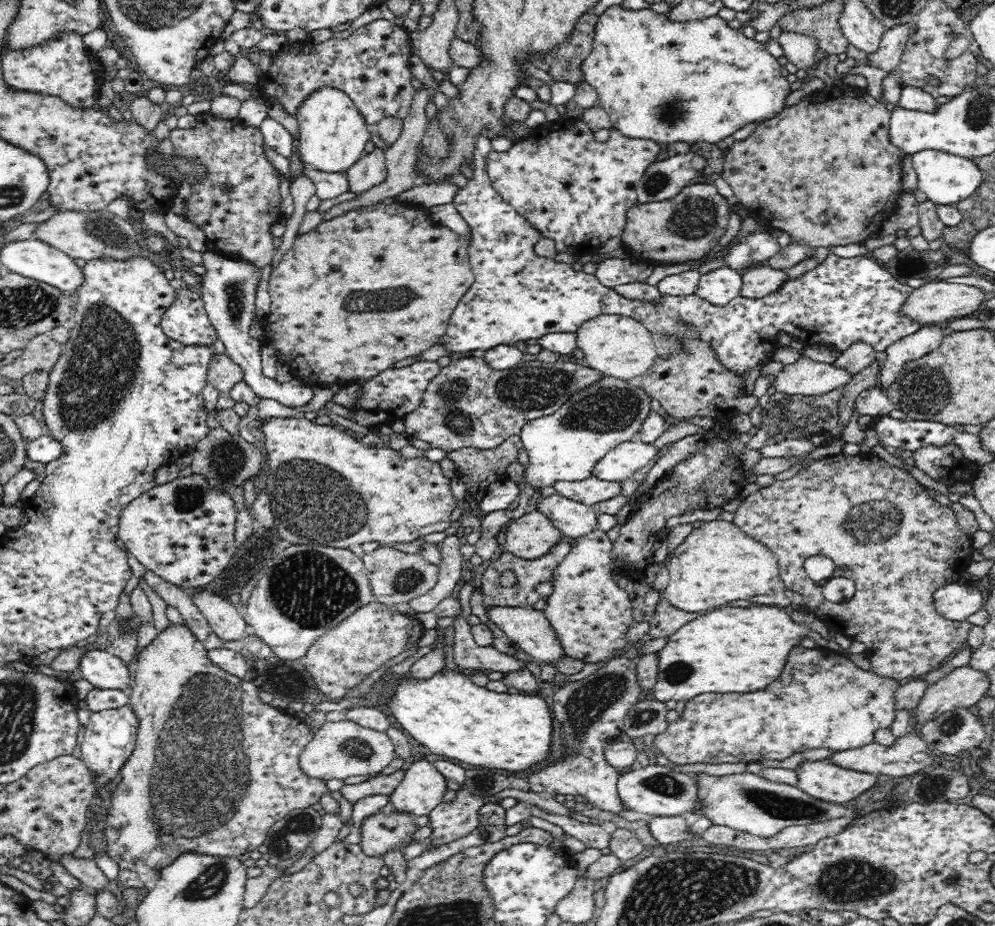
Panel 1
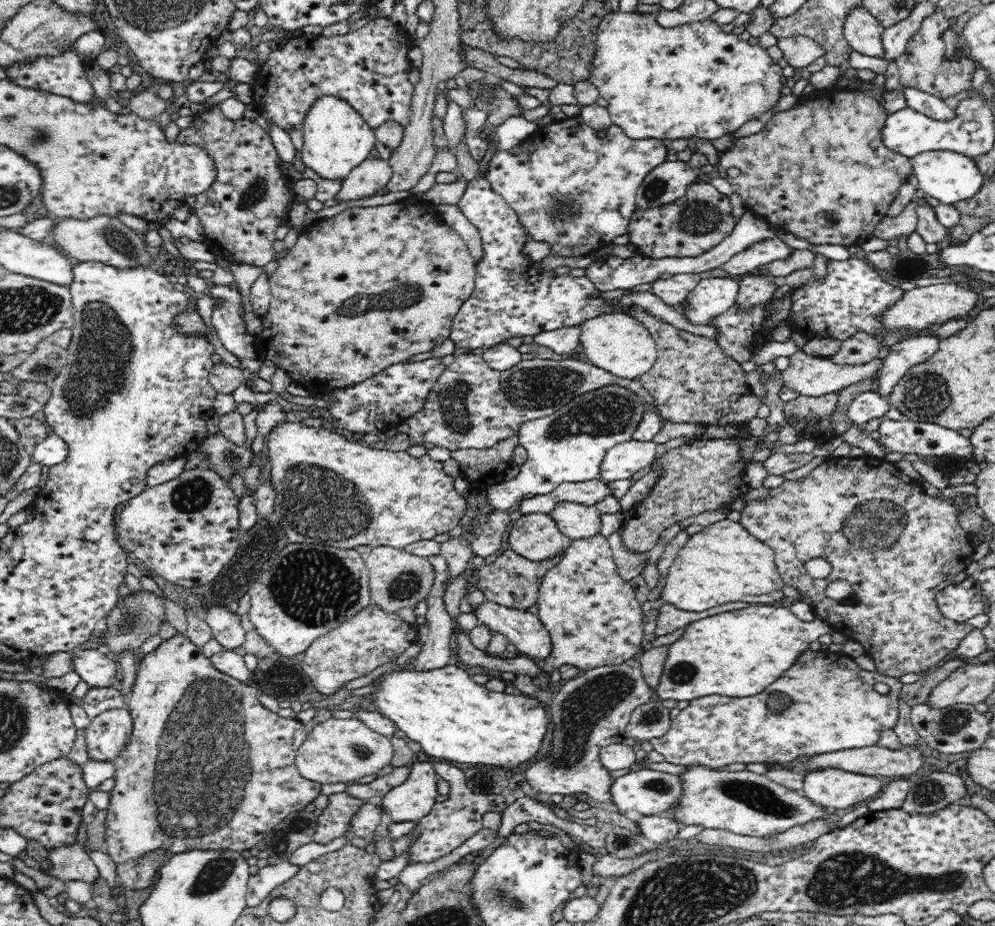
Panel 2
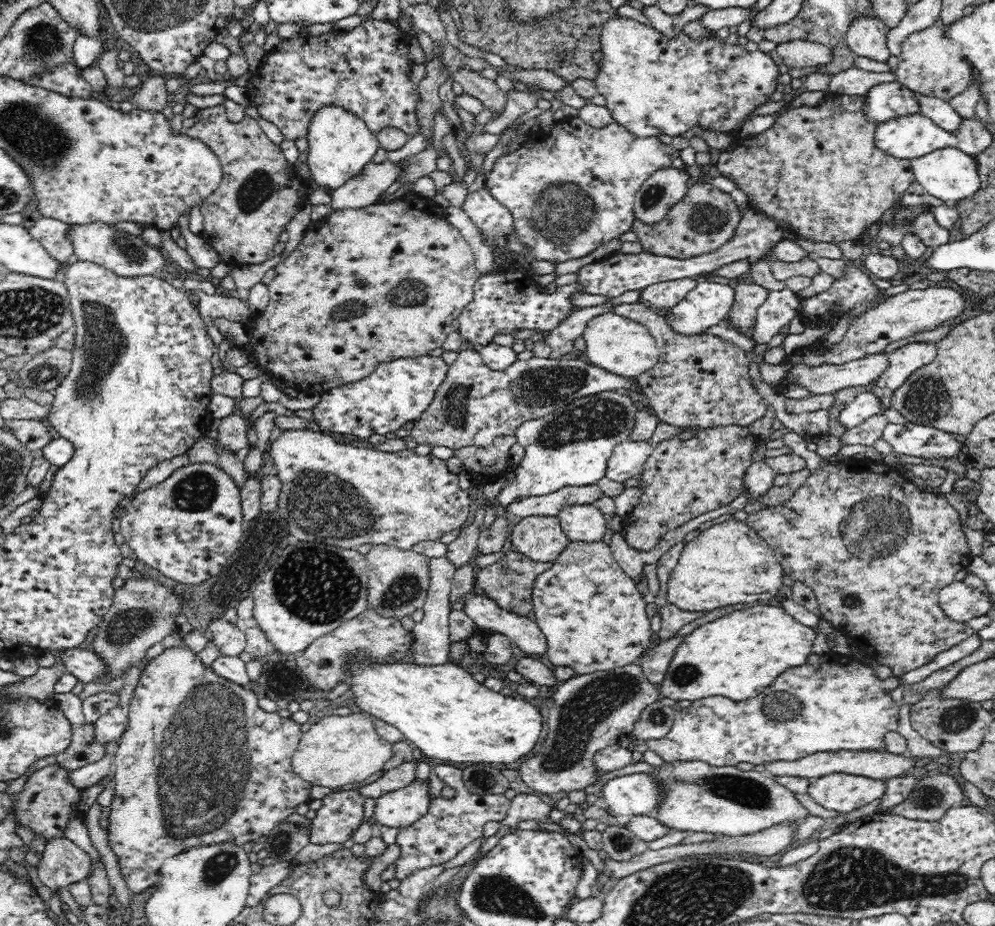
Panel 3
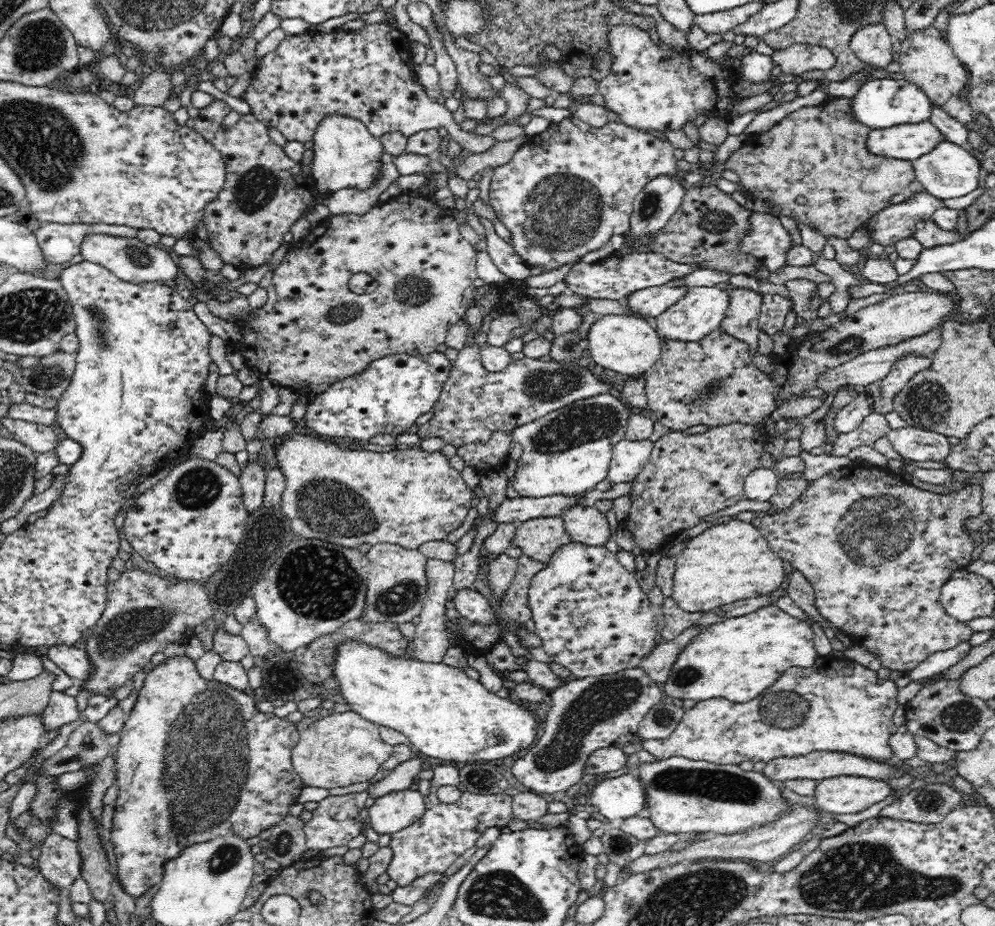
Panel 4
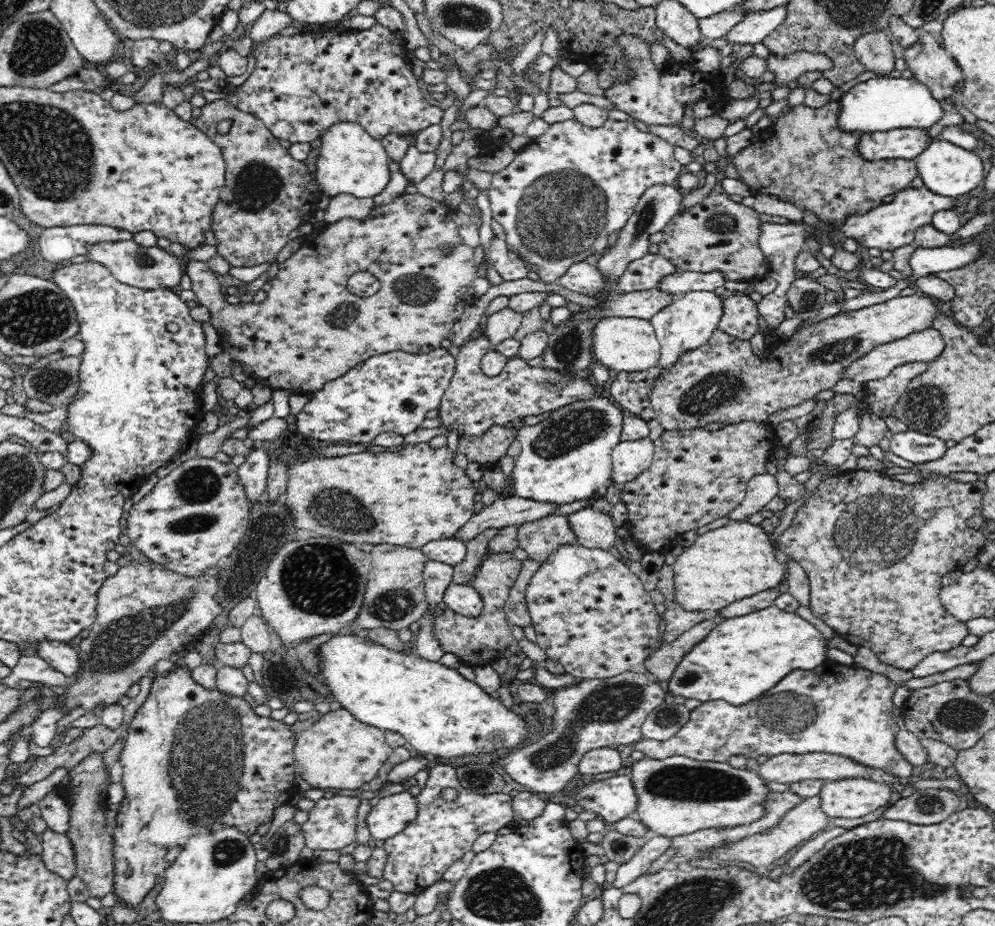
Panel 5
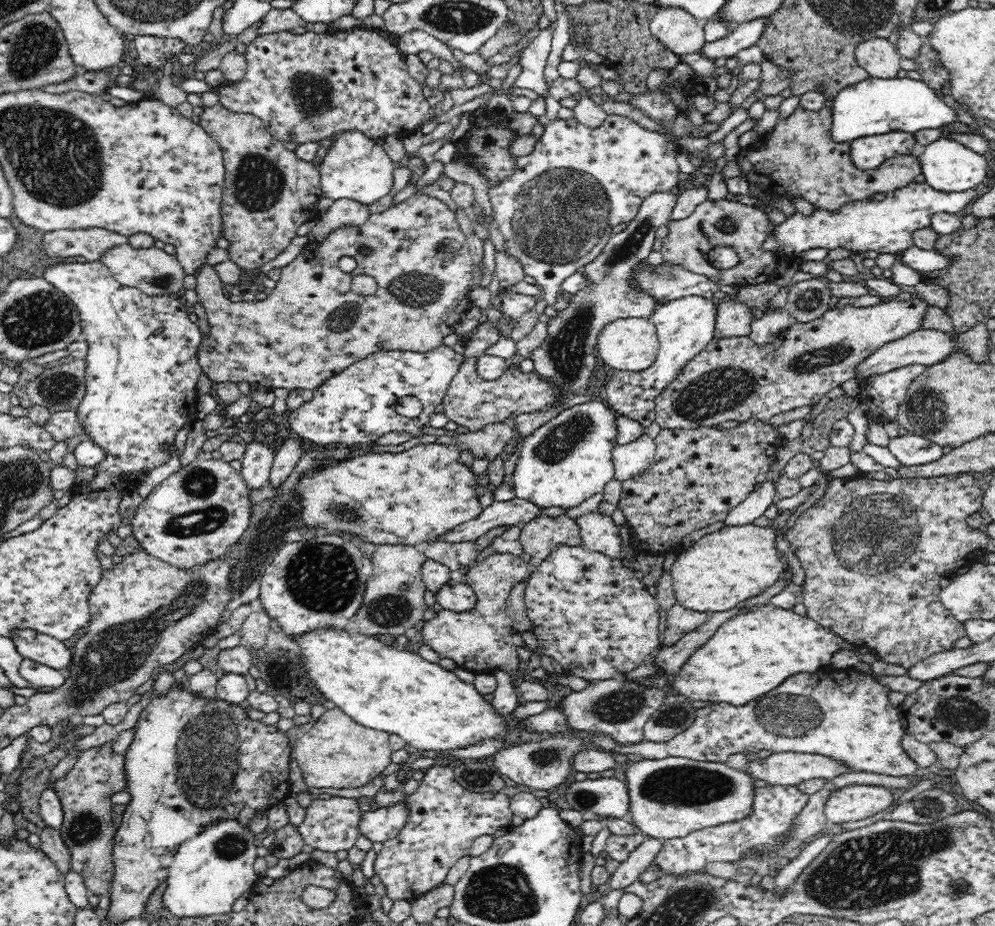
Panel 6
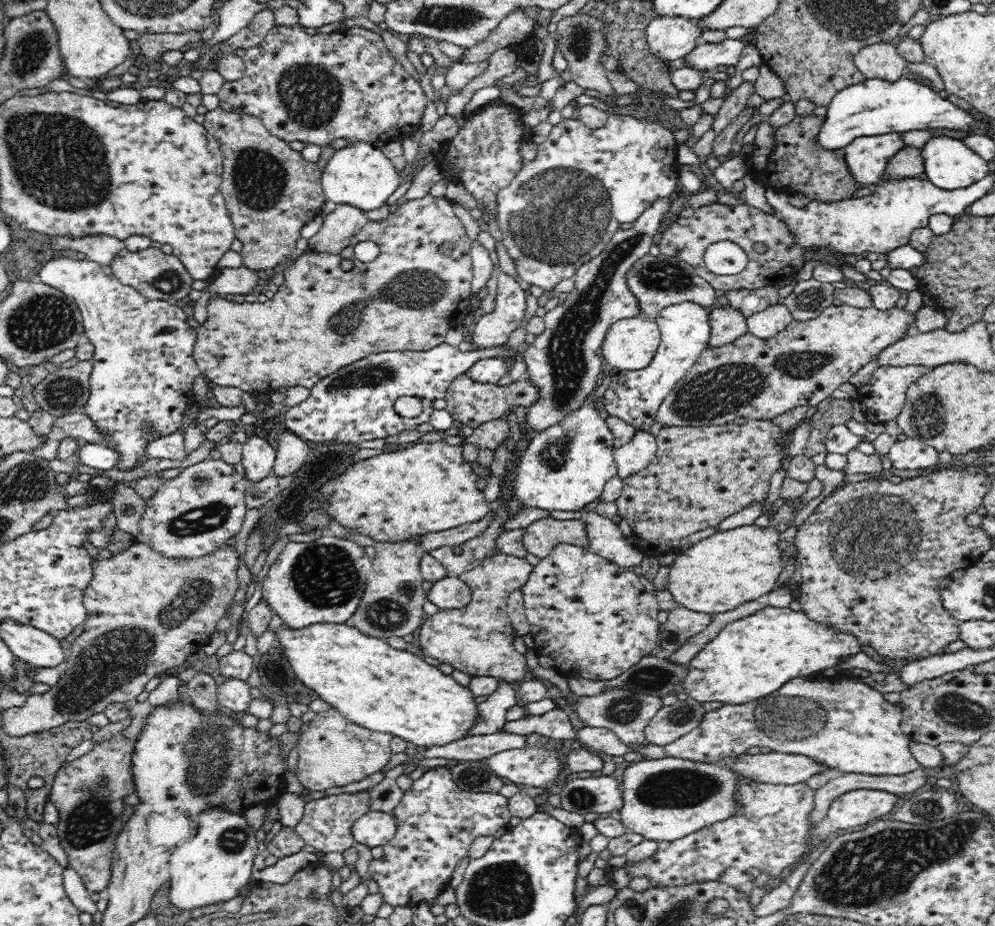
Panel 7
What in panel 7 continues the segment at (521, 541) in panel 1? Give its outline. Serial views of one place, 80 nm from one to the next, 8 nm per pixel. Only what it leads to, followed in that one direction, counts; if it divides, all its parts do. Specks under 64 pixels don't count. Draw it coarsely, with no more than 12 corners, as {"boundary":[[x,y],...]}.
{"boundary":[[582,520],[527,526],[526,551],[546,558],[561,543],[589,547]]}

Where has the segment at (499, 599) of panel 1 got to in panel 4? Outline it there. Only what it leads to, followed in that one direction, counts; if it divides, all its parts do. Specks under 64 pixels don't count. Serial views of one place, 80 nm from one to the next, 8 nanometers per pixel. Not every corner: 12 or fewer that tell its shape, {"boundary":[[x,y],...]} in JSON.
{"boundary":[[524,554],[501,607],[510,620],[532,619],[528,587],[545,564]]}

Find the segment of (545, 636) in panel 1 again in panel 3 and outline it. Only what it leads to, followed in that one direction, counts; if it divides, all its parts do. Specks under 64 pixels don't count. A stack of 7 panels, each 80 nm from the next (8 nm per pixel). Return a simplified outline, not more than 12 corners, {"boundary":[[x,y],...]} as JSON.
{"boundary":[[480,591],[462,611],[477,629],[506,635],[527,654],[546,652],[534,621],[499,608]]}

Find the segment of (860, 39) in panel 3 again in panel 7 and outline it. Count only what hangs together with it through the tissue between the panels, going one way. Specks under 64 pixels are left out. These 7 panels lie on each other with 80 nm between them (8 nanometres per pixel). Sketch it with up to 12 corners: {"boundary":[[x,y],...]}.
{"boundary":[[893,43],[864,48],[854,63],[865,79],[896,82],[908,64]]}

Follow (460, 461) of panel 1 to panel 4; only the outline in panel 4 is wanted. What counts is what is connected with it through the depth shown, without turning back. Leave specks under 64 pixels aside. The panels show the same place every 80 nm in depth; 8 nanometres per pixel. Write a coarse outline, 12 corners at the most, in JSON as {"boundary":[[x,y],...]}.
{"boundary":[[512,432],[458,446],[457,455],[482,478],[501,470]]}

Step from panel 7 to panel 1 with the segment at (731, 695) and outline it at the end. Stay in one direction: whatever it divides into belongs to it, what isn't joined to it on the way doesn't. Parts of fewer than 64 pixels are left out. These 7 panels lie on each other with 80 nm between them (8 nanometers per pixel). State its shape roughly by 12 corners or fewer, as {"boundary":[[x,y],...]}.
{"boundary":[[714,610],[659,650],[655,699],[762,690],[808,625]]}

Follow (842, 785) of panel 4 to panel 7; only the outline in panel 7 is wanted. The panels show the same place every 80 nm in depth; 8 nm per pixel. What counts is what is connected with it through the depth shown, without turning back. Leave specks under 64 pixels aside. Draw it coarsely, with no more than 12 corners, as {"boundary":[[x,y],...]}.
{"boundary":[[851,790],[832,801],[836,830],[888,814],[897,799],[882,790]]}

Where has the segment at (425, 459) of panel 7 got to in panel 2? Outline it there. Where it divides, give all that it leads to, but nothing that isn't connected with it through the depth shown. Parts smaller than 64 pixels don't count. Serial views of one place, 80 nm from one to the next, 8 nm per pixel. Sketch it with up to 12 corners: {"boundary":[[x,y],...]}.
{"boundary":[[267,434],[291,543],[405,549],[468,510],[443,462]]}

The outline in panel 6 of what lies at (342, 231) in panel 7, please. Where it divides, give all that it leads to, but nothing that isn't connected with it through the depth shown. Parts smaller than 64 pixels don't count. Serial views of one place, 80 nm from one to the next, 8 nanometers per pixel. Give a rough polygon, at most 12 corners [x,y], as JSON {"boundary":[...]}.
{"boundary":[[335,200],[320,215],[309,242],[321,243],[342,227],[362,226],[368,207]]}

